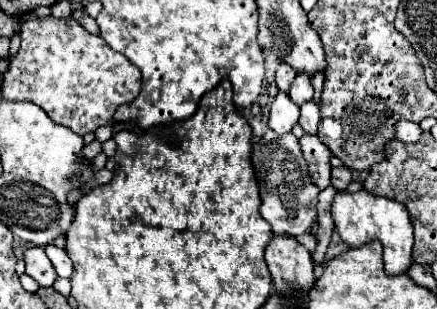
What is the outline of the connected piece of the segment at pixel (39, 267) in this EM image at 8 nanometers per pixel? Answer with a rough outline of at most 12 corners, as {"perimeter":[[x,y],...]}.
{"perimeter":[[44,248],[24,252],[26,274],[40,286],[52,286],[56,272]]}

